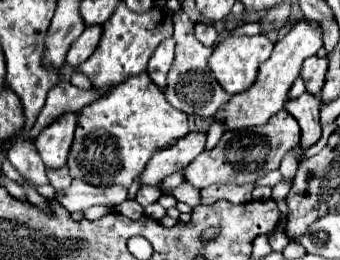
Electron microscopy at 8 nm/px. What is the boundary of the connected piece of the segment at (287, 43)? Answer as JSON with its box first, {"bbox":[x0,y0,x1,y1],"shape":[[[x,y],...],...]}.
{"bbox":[216,18,324,130],"shape":[[[306,18],[294,22],[290,32],[274,44],[274,52],[268,58],[268,62],[264,62],[264,66],[260,66],[256,86],[252,86],[252,90],[246,90],[246,94],[236,94],[236,98],[230,98],[228,106],[224,106],[224,110],[220,110],[220,114],[216,114],[216,118],[224,118],[226,128],[232,128],[232,130],[266,124],[270,120],[270,116],[274,116],[276,112],[280,112],[284,108],[284,102],[288,100],[288,92],[290,92],[294,80],[300,76],[302,62],[308,56],[314,56],[322,48],[322,32],[324,32],[322,22],[314,22],[314,20],[306,20]]]}

